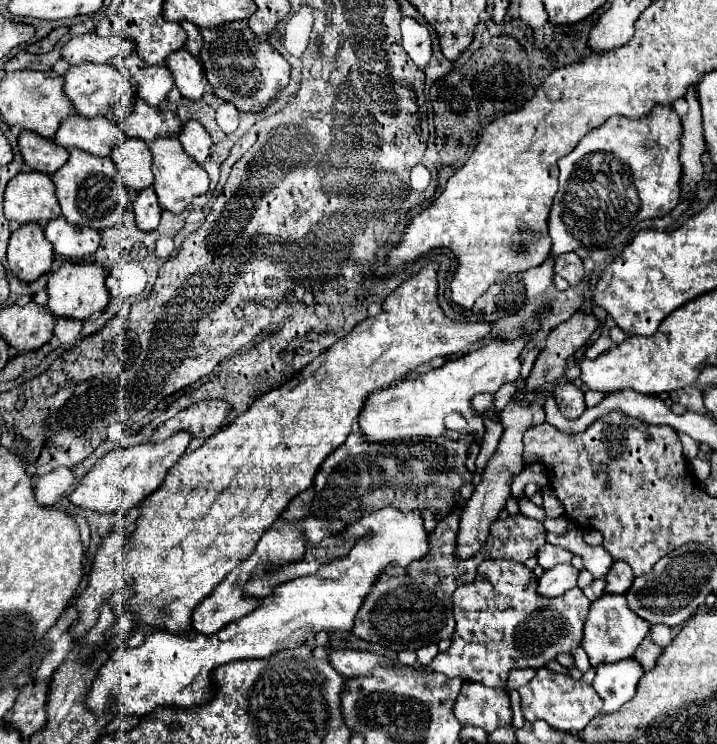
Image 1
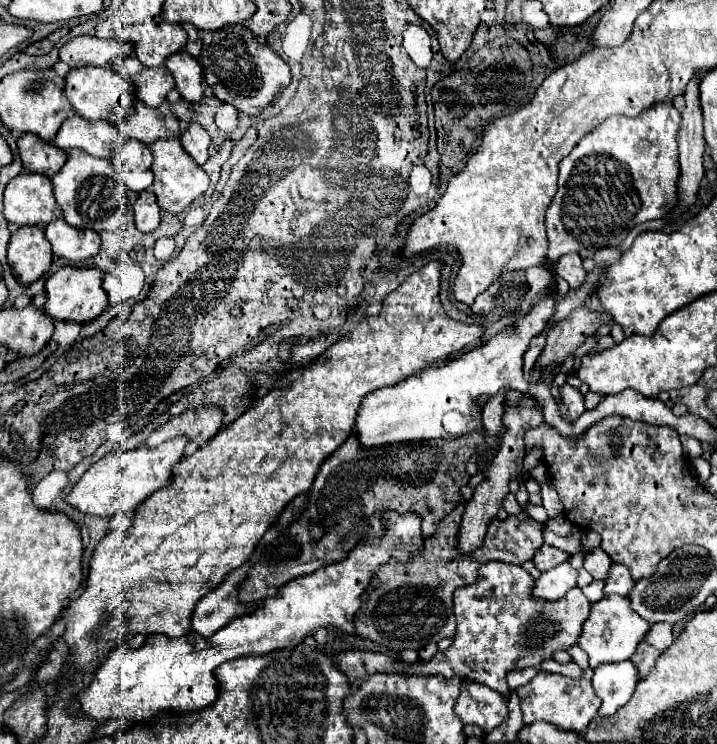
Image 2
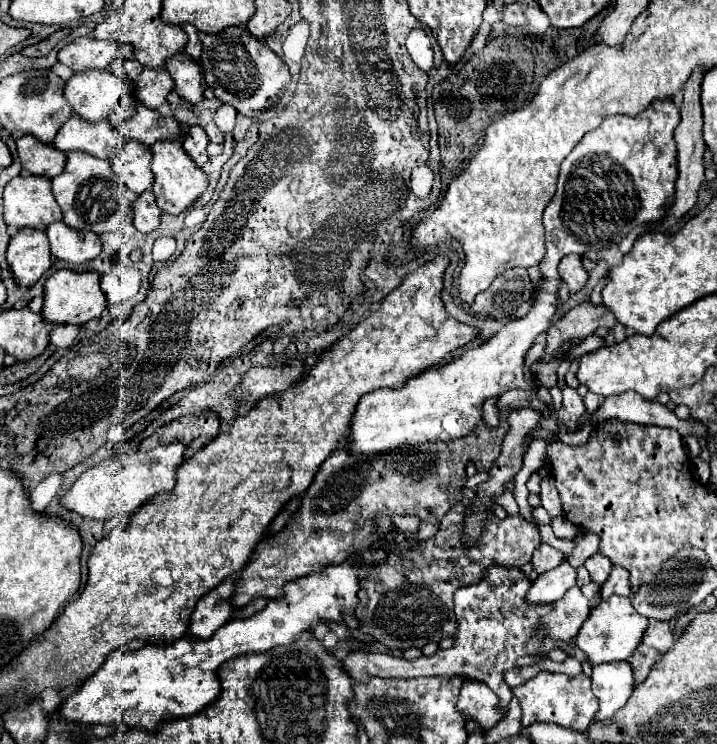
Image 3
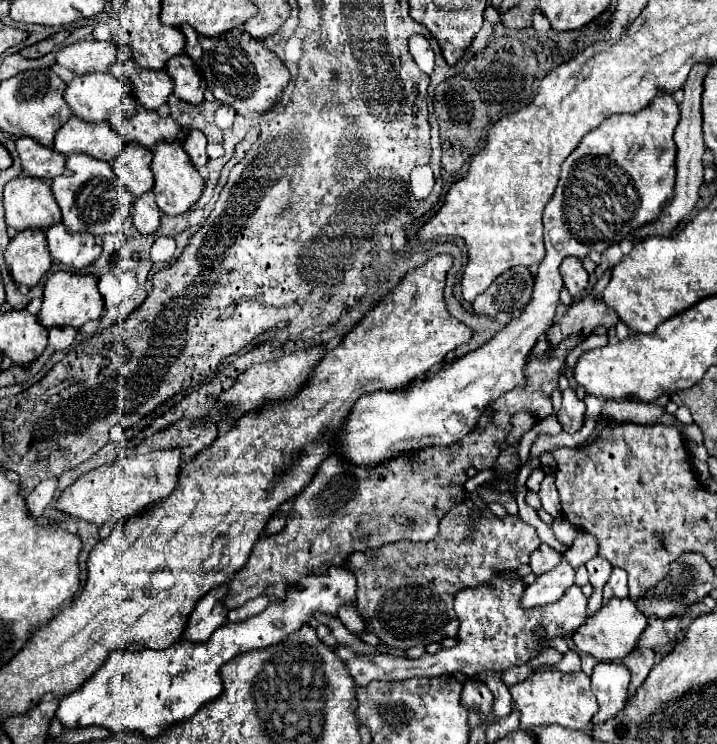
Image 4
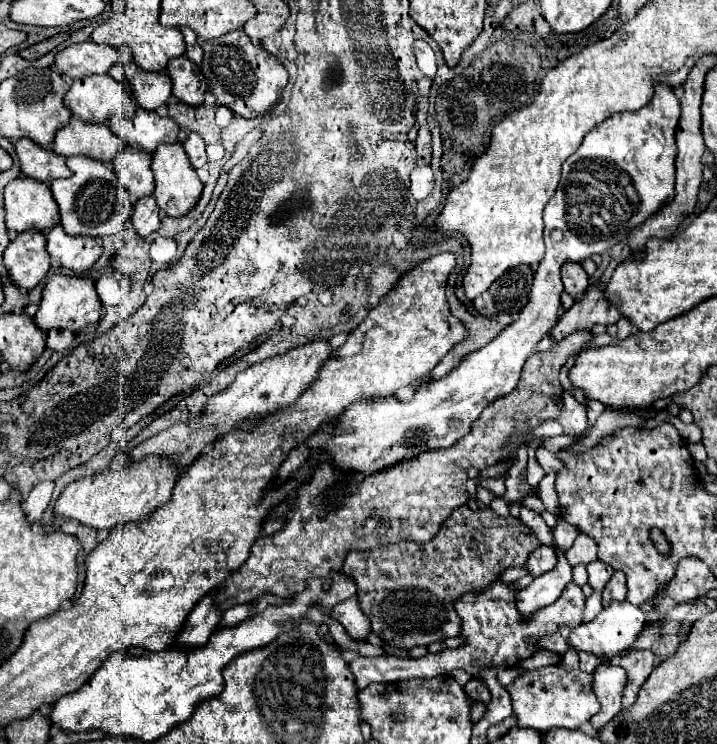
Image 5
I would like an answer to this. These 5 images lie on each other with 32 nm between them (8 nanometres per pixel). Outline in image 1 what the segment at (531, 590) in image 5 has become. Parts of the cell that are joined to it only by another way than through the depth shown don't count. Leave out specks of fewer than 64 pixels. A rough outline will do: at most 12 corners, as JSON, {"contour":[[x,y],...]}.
{"contour":[[558,564],[538,578],[538,592],[560,596],[576,586],[578,570]]}

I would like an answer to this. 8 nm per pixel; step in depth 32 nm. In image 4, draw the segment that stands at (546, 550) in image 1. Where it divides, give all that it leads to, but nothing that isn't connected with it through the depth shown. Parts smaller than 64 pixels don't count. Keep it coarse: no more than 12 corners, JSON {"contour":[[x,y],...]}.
{"contour":[[540,544],[530,556],[534,574],[550,572],[562,554],[548,544]]}

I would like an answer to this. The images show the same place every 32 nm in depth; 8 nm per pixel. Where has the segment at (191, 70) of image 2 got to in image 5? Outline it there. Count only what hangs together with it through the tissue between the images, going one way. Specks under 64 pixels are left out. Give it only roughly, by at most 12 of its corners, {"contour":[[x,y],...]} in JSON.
{"contour":[[172,58],[166,72],[172,94],[194,106],[204,102],[192,60]]}

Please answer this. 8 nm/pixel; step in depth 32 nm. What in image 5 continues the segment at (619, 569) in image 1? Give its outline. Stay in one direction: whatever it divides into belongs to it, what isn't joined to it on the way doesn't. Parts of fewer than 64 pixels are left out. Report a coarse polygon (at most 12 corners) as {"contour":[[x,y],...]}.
{"contour":[[616,570],[608,580],[602,604],[626,598],[626,576]]}

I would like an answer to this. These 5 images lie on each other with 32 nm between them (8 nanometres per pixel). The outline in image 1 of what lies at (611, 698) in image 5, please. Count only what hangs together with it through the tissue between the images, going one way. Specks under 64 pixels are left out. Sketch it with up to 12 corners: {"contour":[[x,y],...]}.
{"contour":[[636,658],[596,668],[594,690],[610,714],[634,698]]}

